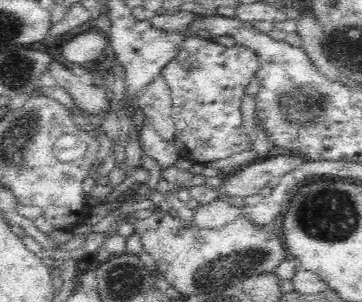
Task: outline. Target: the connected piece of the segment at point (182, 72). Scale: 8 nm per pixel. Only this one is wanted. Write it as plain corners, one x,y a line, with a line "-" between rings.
190,34
182,40
175,58
162,70
161,76
171,91
173,99
173,119
176,123
176,136
172,142
178,156
190,160
194,165
222,160
249,147
243,129
242,102
247,96
252,78
259,72
258,57
252,51
239,46
225,48
213,40
202,40
202,36

